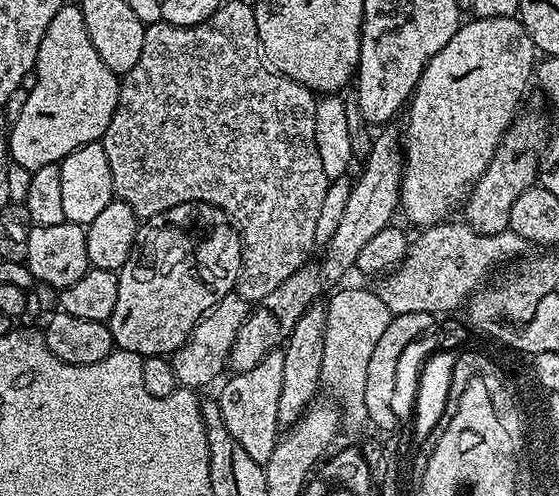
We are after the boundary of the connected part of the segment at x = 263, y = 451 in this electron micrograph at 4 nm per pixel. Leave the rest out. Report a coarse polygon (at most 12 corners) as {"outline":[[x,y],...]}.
{"outline":[[283,348],[232,373],[222,423],[265,465],[282,433]]}

